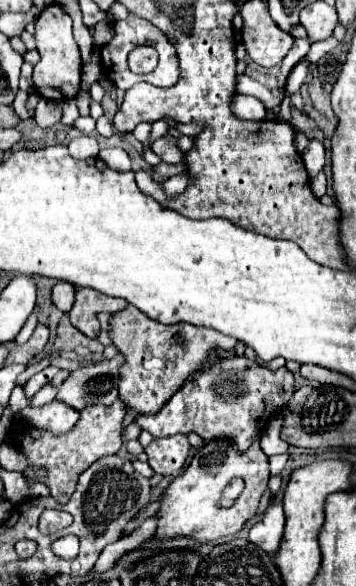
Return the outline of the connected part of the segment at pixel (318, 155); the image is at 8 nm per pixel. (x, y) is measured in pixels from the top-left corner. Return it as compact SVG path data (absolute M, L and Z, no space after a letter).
M311 139L311 143L301 153L301 157L303 157L303 163L305 163L305 169L307 169L309 177L313 179L323 169L323 163L325 163L325 147L323 147L323 143L317 141L317 139Z

